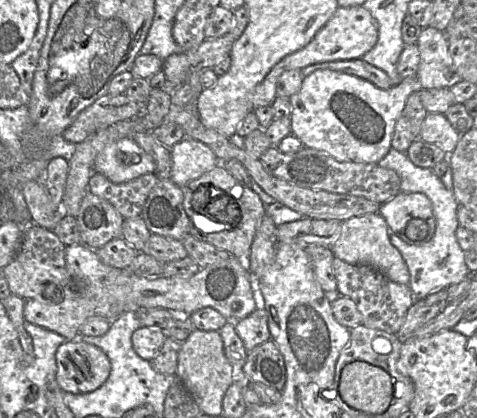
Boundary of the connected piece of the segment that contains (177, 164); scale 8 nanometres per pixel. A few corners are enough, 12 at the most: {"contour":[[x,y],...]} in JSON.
{"contour":[[203,142],[171,148],[170,179],[180,188],[221,163]]}

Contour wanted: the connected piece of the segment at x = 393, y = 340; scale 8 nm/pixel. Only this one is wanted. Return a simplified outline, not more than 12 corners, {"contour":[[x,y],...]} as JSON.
{"contour":[[360,324],[336,363],[332,389],[343,368],[357,360],[409,383],[398,368],[402,342],[395,334]]}

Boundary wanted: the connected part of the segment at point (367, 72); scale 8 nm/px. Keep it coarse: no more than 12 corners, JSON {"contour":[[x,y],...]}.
{"contour":[[362,58],[311,64],[305,77],[329,69],[360,77],[380,89],[393,86],[383,70]]}

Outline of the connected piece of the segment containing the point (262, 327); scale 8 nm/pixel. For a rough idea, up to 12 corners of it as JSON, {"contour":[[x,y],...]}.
{"contour":[[256,309],[236,321],[248,352],[271,339],[268,313]]}

